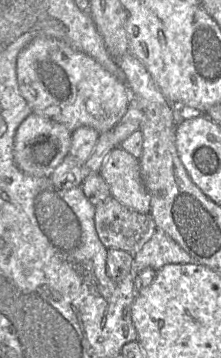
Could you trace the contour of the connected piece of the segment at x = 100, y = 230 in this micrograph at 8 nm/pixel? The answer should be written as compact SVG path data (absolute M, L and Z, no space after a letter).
M112 196L95 207L95 228L102 244L134 256L157 230L150 213L141 214L127 208Z

